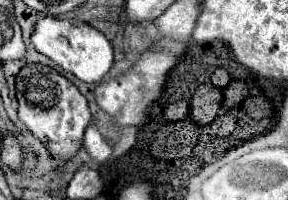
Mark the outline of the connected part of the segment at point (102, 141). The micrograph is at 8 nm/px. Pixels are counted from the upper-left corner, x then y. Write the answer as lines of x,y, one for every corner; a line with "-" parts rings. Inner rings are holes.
89,125
85,133
85,149
89,151
91,159
97,163
107,161
111,155
111,145
107,143
107,139
101,135
101,131
95,125

